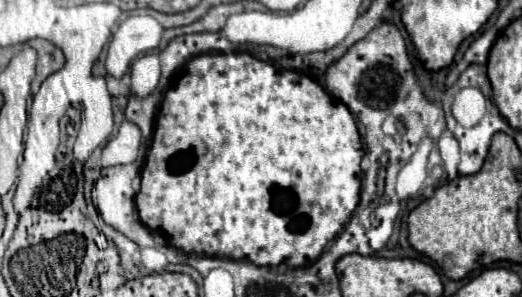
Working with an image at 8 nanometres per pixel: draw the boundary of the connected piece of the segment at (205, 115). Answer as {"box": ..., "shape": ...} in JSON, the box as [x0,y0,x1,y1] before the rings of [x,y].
{"box":[135,52,365,266],"shape":[[[231,52],[231,54],[203,54],[189,60],[179,78],[173,82],[173,86],[165,92],[161,112],[157,118],[157,128],[153,136],[153,144],[145,162],[145,168],[141,172],[141,188],[135,196],[135,204],[139,210],[139,218],[143,224],[147,224],[151,230],[163,230],[167,240],[181,248],[183,252],[195,252],[195,254],[207,254],[207,256],[227,256],[233,260],[249,260],[257,266],[309,266],[313,264],[323,248],[343,230],[345,222],[351,218],[359,204],[359,192],[361,192],[361,160],[365,156],[363,142],[359,136],[357,122],[349,108],[329,96],[315,80],[311,80],[305,74],[299,74],[291,80],[279,80],[281,72],[267,62],[257,60],[255,56],[247,52]]]}

